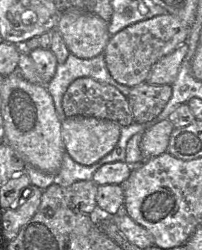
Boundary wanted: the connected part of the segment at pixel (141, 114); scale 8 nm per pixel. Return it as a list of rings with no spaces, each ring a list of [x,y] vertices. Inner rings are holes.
[[[147,82],[130,88],[127,97],[133,122],[144,124],[153,121],[172,96],[171,85],[151,85]]]

